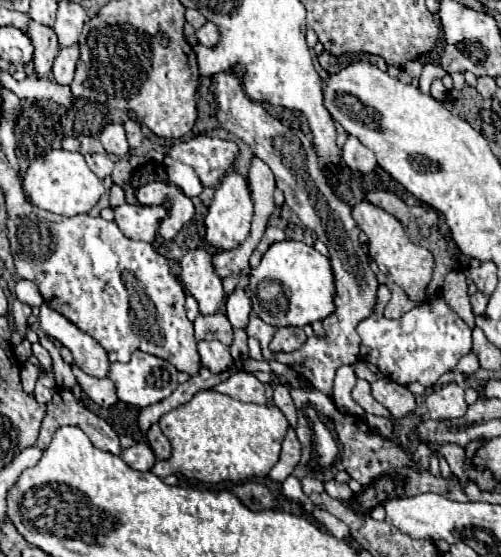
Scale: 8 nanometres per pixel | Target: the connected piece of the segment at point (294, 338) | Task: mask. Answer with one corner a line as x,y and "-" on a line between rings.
281,327
271,339
269,349
273,353
291,353
291,351
297,351
305,343
305,339
307,337
301,327

